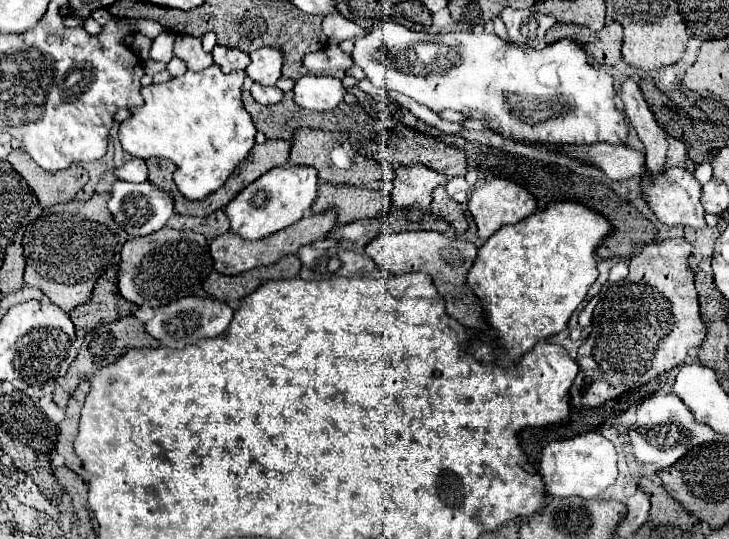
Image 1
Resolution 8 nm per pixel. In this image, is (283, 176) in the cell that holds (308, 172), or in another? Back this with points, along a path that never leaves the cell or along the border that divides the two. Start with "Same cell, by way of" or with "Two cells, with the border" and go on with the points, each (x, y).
Same cell, by way of (296, 171)

